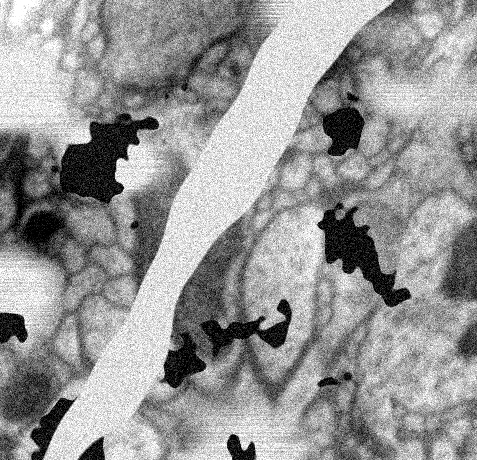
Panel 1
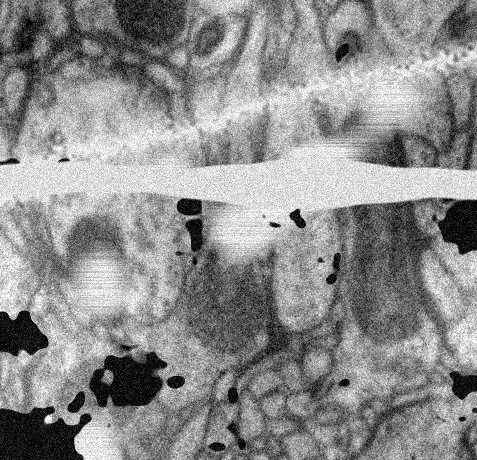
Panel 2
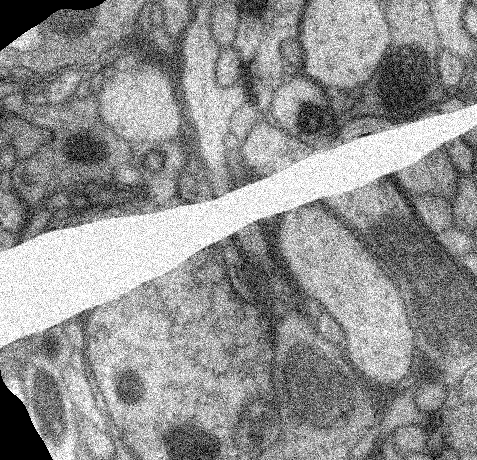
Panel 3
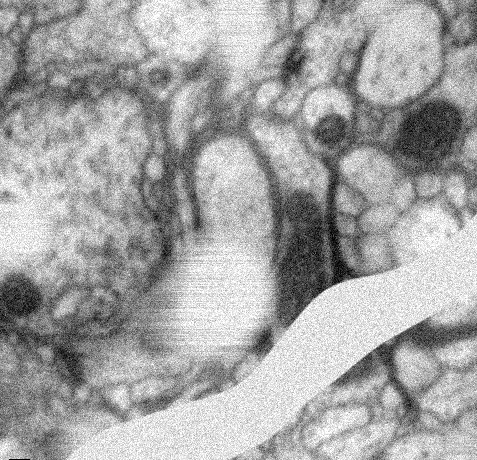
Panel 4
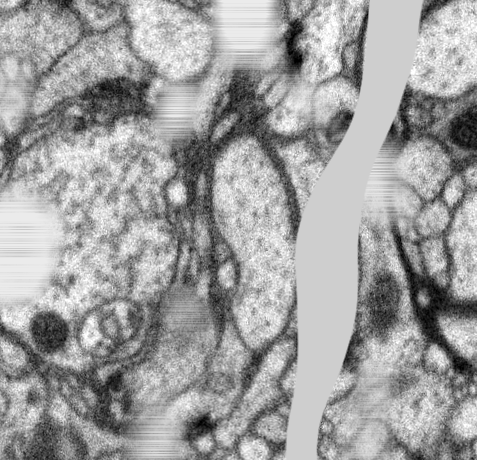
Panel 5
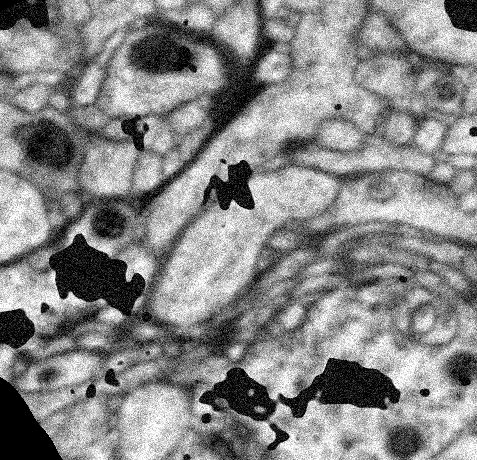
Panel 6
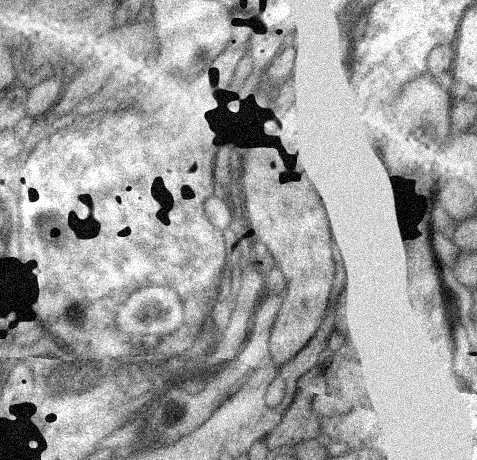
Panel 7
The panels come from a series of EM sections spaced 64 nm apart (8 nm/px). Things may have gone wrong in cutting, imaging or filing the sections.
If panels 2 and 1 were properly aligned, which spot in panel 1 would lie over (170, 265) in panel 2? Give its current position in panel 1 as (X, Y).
(417, 241)

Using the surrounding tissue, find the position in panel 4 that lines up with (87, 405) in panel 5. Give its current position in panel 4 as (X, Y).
(43, 368)

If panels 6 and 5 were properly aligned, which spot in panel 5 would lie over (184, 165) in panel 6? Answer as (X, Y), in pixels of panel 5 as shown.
(393, 234)

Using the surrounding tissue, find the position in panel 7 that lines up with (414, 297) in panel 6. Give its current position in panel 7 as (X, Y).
(177, 315)

